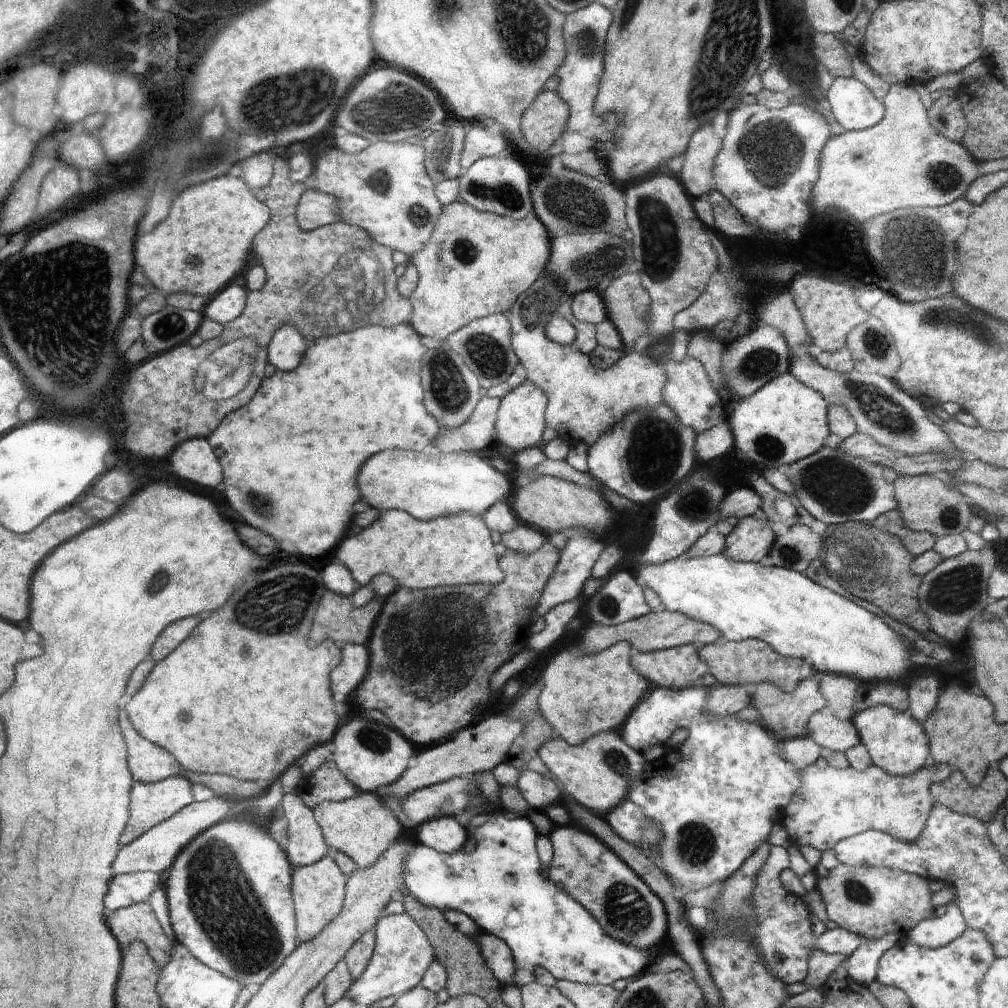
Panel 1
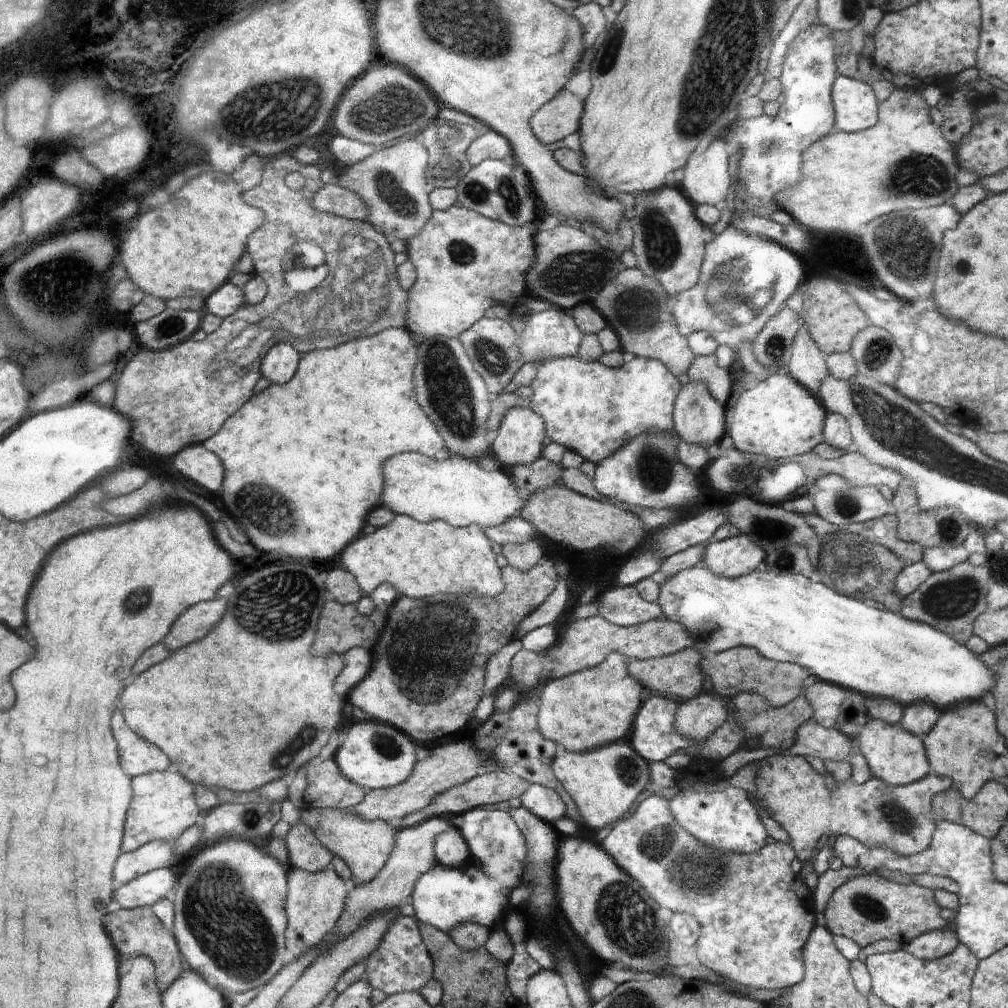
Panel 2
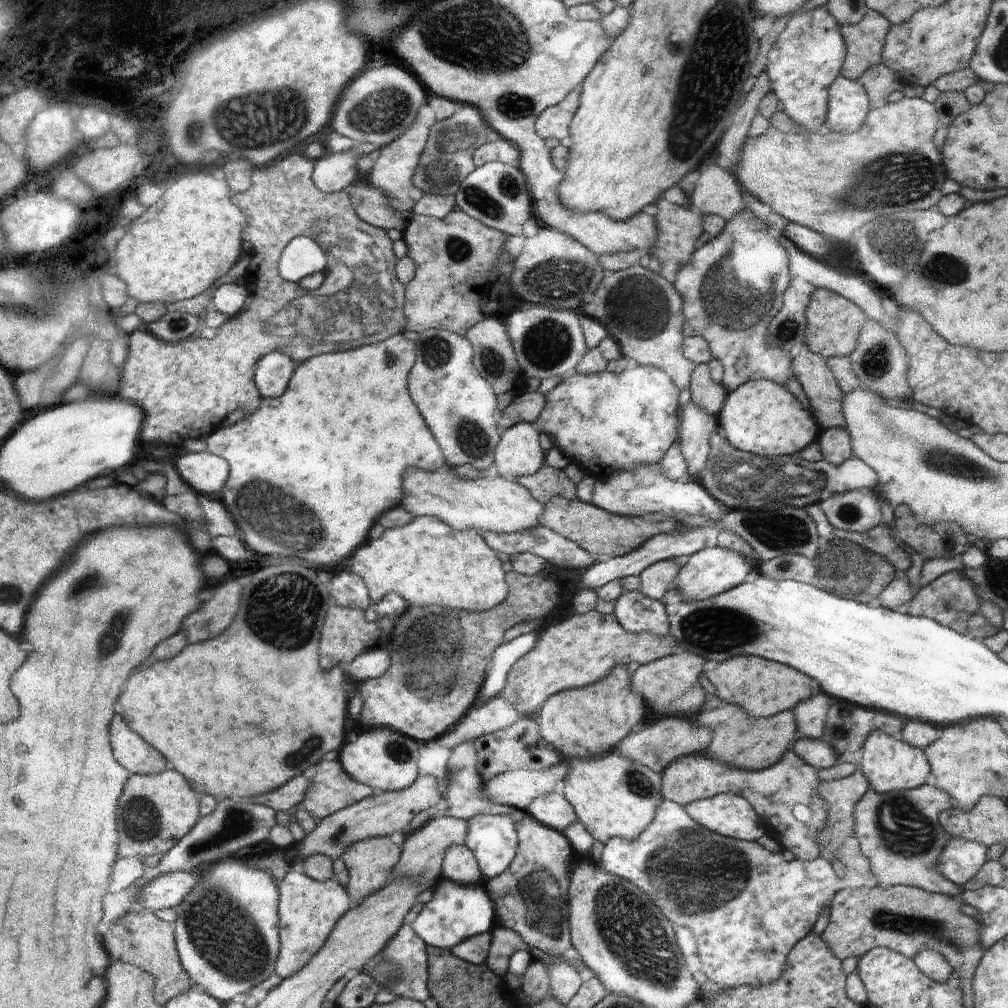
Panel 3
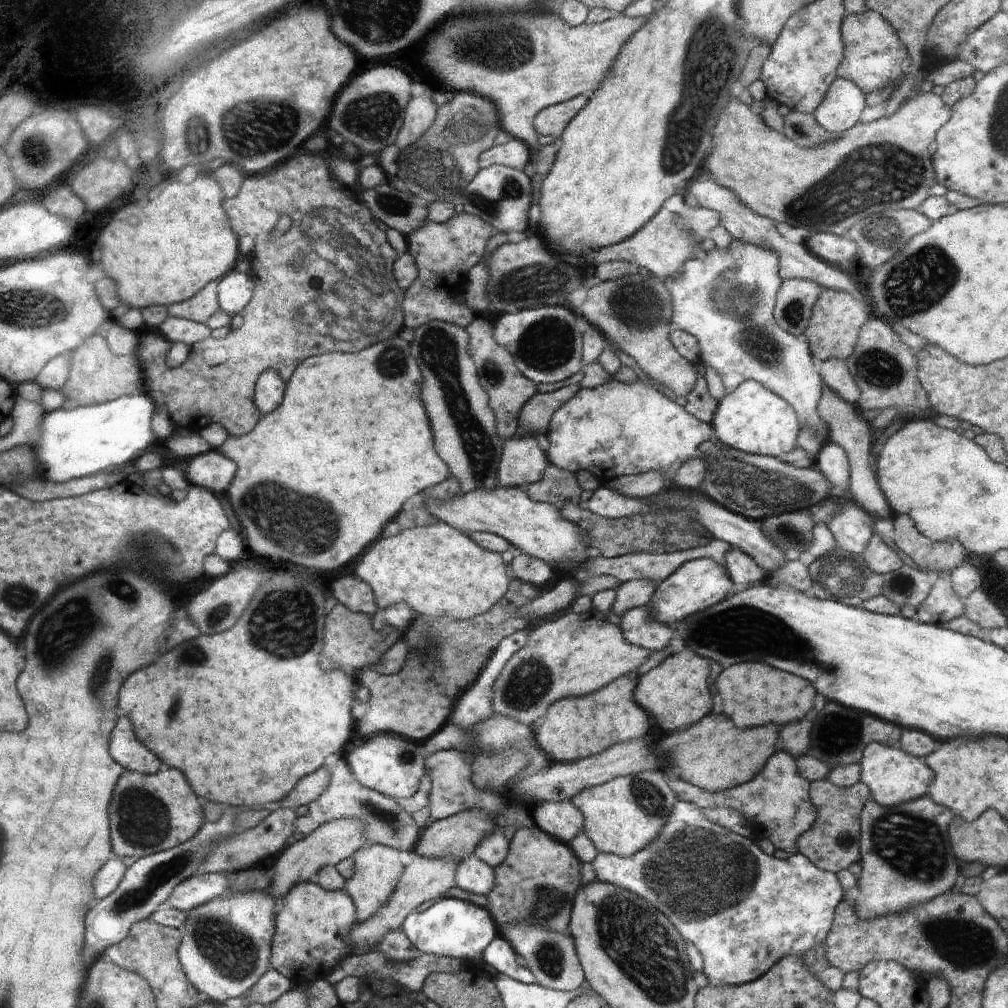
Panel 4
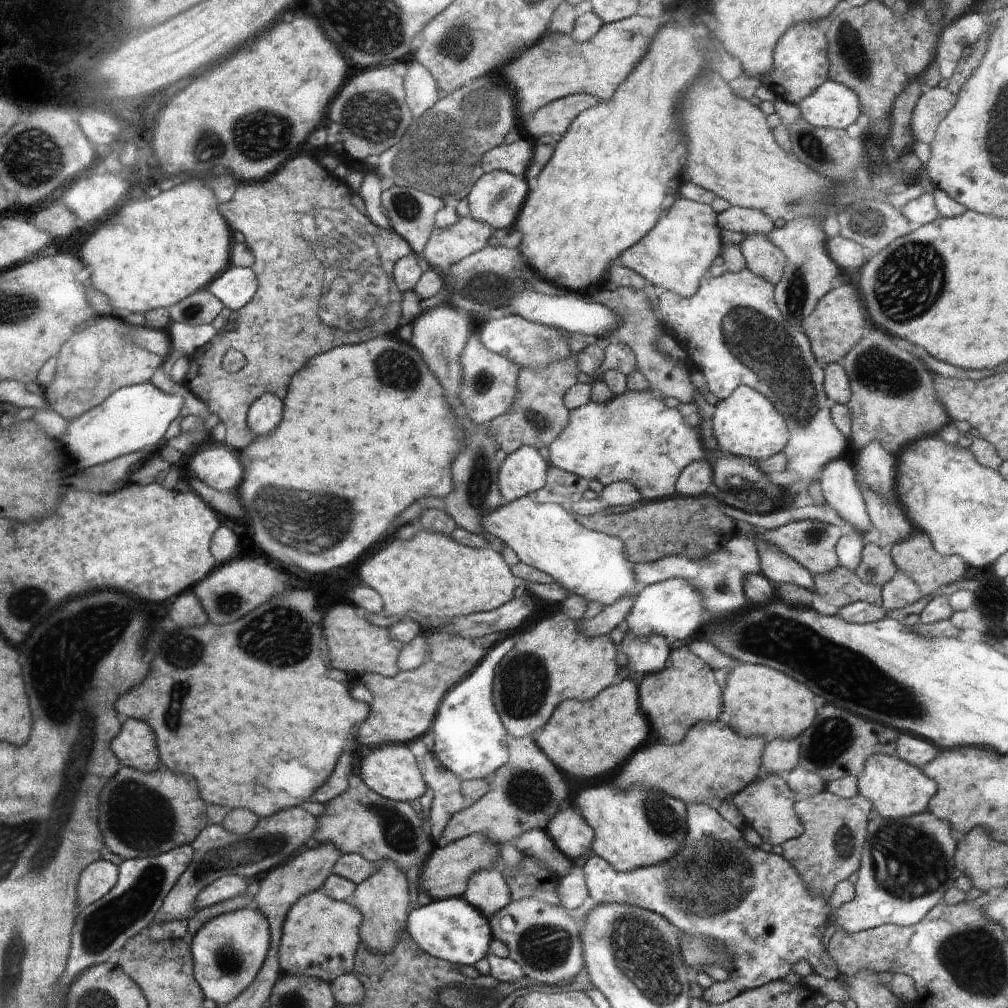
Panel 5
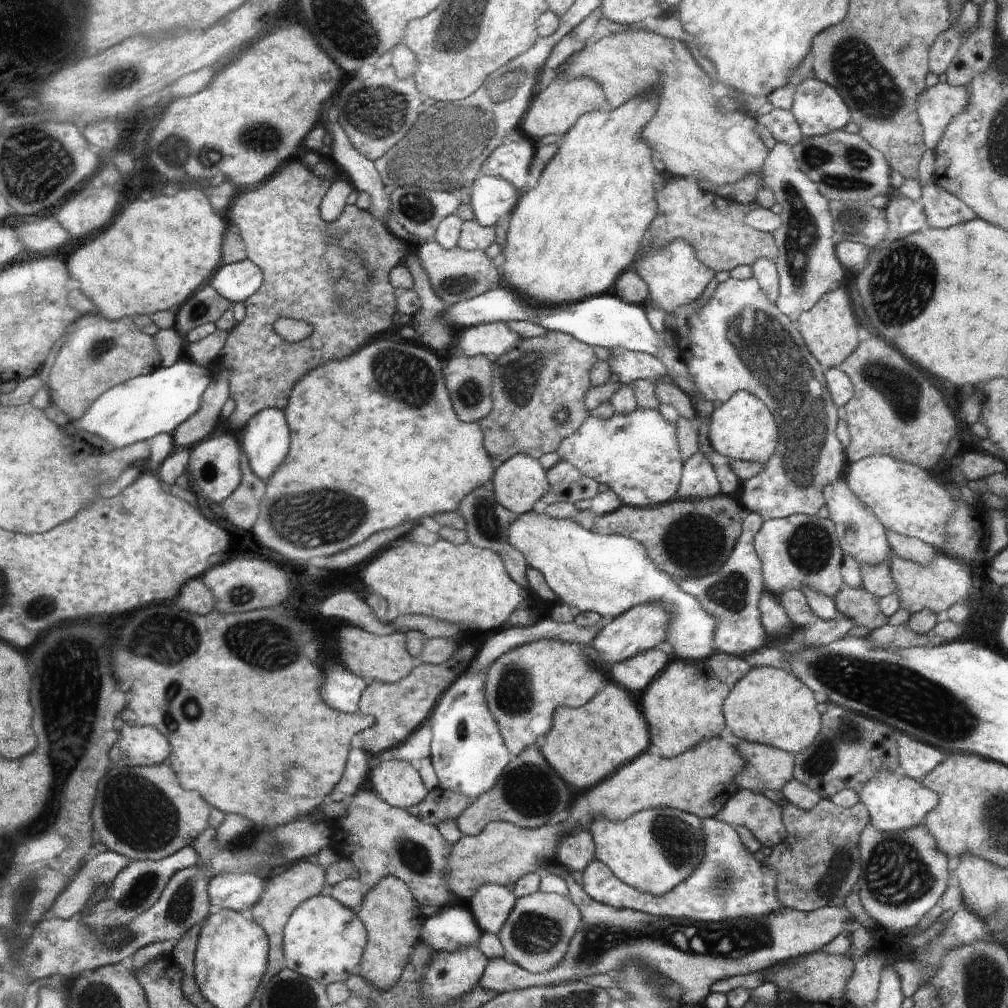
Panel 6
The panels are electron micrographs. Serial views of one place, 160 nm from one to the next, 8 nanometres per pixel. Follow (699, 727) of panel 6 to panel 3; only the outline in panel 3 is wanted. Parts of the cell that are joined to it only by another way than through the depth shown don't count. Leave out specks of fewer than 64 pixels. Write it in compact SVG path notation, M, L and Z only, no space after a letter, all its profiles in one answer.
M678 650L662 659L652 661L646 666L640 666L632 674L632 676L636 676L636 680L632 680L632 688L636 688L636 692L640 692L640 696L644 696L644 700L648 700L648 706L654 712L684 718L690 716L692 719L692 714L696 714L704 702L704 690L698 682L704 659L696 653Z

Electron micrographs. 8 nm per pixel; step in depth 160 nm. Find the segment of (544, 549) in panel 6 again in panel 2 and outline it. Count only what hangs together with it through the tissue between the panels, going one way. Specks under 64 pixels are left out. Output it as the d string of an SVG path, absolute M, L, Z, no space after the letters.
M406 452L392 456L392 464L388 464L388 492L384 492L384 506L396 514L408 514L422 523L439 520L456 527L478 525L485 530L518 515L526 506L526 499L520 496L514 479L501 468L488 471L477 460L458 455L446 454L441 458L432 458L416 452Z

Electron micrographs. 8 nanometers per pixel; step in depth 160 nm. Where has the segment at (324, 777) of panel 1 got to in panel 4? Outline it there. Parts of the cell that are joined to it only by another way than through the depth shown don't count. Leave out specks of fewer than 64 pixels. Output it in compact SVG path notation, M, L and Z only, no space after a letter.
M344 757L334 760L328 772L332 776L328 790L308 805L308 813L305 816L298 817L294 822L294 833L297 837L311 835L312 832L323 827L323 824L331 823L332 820L360 820L367 843L393 847L396 851L404 852L408 857L414 855L422 829L419 829L412 814L408 813L398 800L359 784L358 778L351 772Z

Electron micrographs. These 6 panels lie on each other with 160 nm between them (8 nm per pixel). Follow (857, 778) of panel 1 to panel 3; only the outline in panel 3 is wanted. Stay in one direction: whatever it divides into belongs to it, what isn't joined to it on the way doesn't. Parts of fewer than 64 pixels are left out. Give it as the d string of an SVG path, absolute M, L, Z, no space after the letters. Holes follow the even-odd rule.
M793 749L788 750L774 766L759 771L733 768L708 754L688 755L671 763L661 776L663 798L683 806L718 793L734 792L743 796L764 819L766 830L782 846L782 850L790 850L796 859L803 861L820 857L818 837L828 820L827 809L818 804L821 780L818 770L805 763ZM924 784L924 788L916 788L916 790L888 791L887 793L879 793L870 788L860 797L860 800L854 805L852 813L855 824L854 837L859 844L861 853L869 860L871 873L877 878L876 885L883 887L914 885L934 894L956 898L954 896L954 890L957 887L955 882L944 877L940 868L935 868L940 854L950 840L948 832L938 822L938 814L942 810L950 808L948 800L950 800L950 796L944 790L938 790L930 784Z

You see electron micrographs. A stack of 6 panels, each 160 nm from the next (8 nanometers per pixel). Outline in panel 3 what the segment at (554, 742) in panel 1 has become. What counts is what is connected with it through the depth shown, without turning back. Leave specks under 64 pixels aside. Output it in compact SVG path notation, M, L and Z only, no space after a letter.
M618 752L602 758L570 758L568 765L568 776L558 789L572 804L584 828L603 845L616 837L636 839L651 824L664 799L661 774Z

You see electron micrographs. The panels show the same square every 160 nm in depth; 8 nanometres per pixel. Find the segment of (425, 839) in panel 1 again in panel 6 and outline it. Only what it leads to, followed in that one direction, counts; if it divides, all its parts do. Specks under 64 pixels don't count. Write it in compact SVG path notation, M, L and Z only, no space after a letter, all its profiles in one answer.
M486 883L467 902L482 932L497 936L514 908L517 897L512 892L506 885Z

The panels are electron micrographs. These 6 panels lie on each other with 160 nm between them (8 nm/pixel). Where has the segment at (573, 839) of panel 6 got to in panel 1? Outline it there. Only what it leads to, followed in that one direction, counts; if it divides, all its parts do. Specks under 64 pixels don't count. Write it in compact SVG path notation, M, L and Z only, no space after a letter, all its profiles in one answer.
M530 769L519 774L516 784L534 811L541 810L543 806L554 804L563 792L557 780L549 779L547 776L542 776L542 774Z

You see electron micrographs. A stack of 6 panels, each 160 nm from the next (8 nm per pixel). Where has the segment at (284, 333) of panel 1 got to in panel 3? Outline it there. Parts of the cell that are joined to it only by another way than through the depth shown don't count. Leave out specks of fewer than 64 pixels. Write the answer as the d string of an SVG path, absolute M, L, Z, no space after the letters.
M272 351L263 356L258 362L255 376L262 398L276 398L284 394L296 366L298 361L280 351Z

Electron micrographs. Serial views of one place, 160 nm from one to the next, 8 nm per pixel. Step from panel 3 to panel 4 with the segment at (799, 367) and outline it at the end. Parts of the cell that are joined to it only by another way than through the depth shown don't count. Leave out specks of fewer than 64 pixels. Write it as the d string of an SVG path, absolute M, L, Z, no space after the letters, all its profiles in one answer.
M823 386L819 414L828 424L828 440L842 446L847 453L851 472L851 478L848 480L848 490L852 493L854 502L860 508L866 509L872 516L877 516L878 519L888 519L891 515L891 507L886 501L885 494L880 490L875 468L870 465L870 459L873 458L870 451L871 428L866 420L860 416L860 410L853 404L848 404L846 400L842 400L838 394L834 394L828 386Z

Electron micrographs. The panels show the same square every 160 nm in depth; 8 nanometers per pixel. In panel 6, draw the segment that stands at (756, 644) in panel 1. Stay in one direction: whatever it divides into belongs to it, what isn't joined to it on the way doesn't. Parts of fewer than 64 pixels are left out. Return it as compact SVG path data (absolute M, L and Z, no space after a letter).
M754 667L728 696L728 726L734 736L748 742L760 742L792 753L794 756L815 742L821 728L813 690L789 672L775 667Z

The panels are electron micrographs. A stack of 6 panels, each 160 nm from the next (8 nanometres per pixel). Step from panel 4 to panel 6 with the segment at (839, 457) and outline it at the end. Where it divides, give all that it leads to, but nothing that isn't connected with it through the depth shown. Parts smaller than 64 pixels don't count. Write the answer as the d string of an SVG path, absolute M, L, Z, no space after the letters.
M844 476L834 480L824 488L826 493L826 506L829 510L829 518L835 526L837 537L844 555L850 555L853 559L859 561L862 566L864 563L874 564L882 561L888 561L893 556L883 524L876 518L868 505L859 499L851 491L850 485Z

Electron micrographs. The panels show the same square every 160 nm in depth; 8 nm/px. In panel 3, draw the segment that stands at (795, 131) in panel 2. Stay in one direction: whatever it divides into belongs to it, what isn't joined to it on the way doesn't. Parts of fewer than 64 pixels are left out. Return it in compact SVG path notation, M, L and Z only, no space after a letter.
M821 6L805 13L796 12L768 53L767 68L771 88L784 104L784 113L804 131L824 130L828 87L840 75L847 46L839 31L840 24Z

